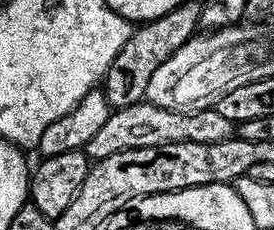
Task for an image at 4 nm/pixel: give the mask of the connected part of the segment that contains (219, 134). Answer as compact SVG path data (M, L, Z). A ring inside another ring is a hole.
M145 101L111 110L108 121L88 141L84 148L86 158L97 161L112 157L112 153L124 153L124 149L148 149L148 145L168 145L176 141L200 141L216 143L235 134L235 124L228 117L220 117L217 109L205 111L173 111L157 107Z

